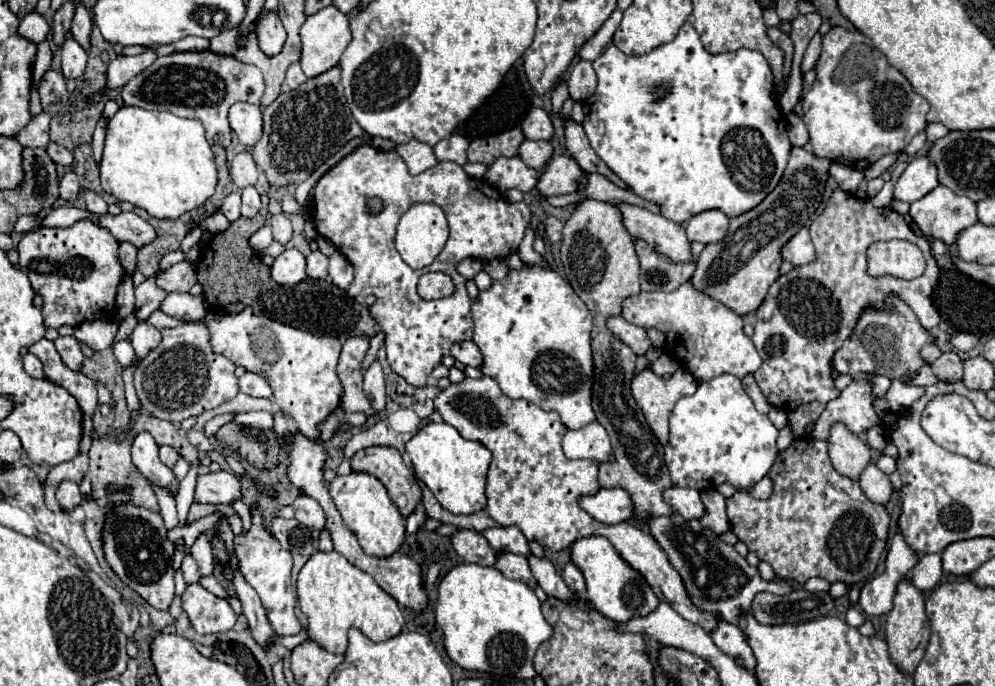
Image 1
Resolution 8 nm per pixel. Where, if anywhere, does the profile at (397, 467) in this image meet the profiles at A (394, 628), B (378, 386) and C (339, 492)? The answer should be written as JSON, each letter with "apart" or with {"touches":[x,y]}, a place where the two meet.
{"A":"apart","B":"apart","C":{"touches":[385,489]}}

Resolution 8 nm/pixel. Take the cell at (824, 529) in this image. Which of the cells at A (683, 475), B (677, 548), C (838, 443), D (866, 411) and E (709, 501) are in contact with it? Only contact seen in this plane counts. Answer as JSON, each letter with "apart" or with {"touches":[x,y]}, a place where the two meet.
{"A":{"touches":[773,463]},"B":{"touches":[786,580]},"C":{"touches":[834,467]},"D":{"touches":[817,438]},"E":{"touches":[727,514]}}

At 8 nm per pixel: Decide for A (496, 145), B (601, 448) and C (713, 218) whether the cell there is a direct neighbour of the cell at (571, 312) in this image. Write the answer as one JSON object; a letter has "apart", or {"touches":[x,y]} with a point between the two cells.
{"A":"apart","B":{"touches":[581,427]},"C":"apart"}

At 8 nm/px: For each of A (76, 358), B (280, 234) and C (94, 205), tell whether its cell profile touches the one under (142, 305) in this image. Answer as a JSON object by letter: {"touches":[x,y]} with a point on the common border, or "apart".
{"A":"apart","B":"apart","C":"apart"}

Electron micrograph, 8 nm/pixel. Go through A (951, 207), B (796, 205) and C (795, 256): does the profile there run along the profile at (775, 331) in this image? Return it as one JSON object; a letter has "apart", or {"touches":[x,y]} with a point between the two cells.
{"A":{"touches":[921,234]},"B":{"touches":[765,295]},"C":{"touches":[814,249]}}

